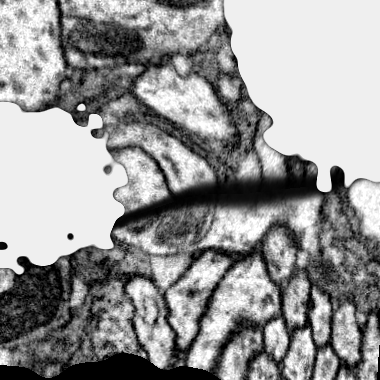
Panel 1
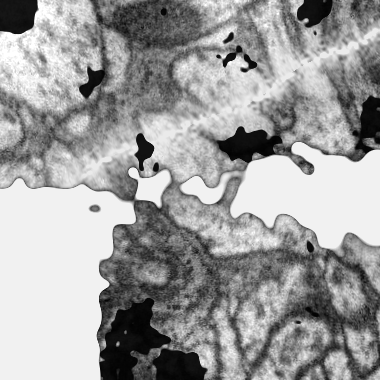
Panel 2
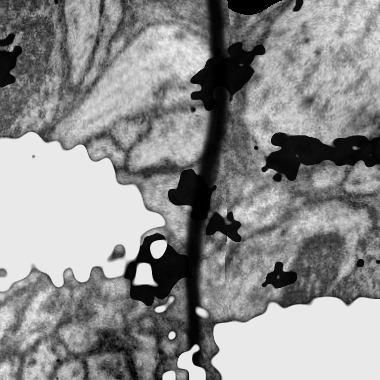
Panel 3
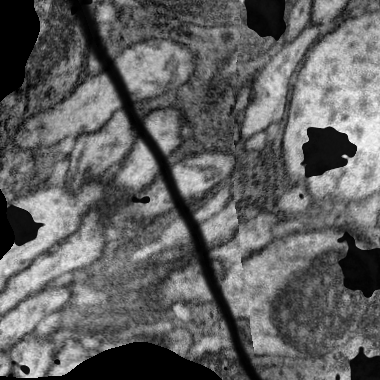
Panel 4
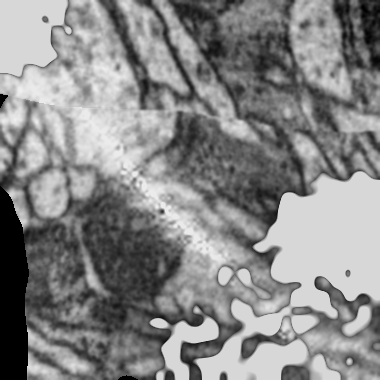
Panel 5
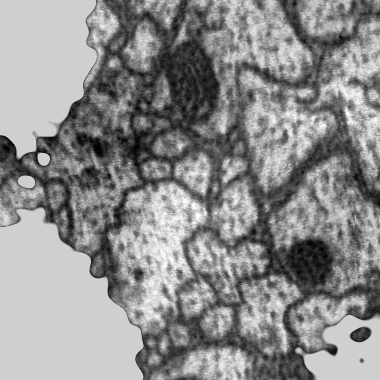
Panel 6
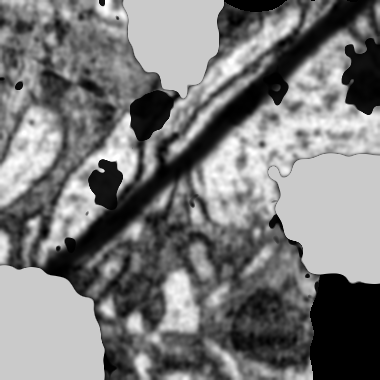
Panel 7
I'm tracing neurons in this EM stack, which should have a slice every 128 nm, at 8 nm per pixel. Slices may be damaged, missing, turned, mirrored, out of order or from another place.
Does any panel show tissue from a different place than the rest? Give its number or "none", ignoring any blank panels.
6

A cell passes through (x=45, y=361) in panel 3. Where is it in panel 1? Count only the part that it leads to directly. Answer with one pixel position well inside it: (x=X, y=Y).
(x=294, y=313)

